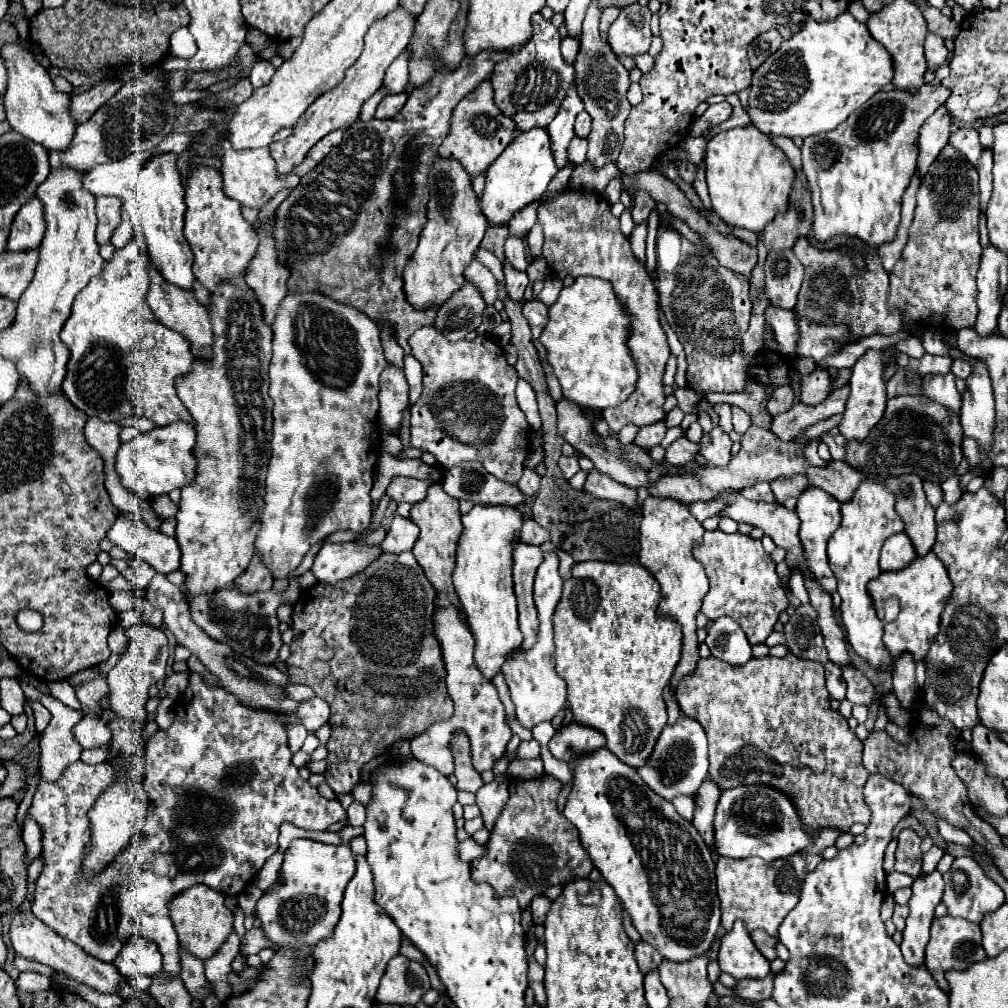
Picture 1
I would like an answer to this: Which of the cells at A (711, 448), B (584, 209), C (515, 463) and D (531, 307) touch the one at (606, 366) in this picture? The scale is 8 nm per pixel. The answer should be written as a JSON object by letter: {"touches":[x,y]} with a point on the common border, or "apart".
{"A":"apart","B":{"touches":[628,337]},"C":"apart","D":{"touches":[547,322]}}

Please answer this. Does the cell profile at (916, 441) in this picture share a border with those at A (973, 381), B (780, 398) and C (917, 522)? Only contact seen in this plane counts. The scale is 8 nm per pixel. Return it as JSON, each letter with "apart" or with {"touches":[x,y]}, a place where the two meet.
{"A":{"touches":[960,424]},"B":"apart","C":{"touches":[910,473]}}

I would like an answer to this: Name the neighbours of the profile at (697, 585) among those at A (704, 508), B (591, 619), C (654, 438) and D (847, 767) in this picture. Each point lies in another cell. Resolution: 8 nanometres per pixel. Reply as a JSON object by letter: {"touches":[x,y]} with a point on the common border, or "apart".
{"A":{"touches":[692,515]},"B":{"touches":[665,615]},"C":"apart","D":{"touches":[687,675]}}

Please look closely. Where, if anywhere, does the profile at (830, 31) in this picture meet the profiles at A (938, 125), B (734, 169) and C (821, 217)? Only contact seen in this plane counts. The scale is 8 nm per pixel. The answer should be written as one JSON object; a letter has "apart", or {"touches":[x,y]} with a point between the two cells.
{"A":"apart","B":{"touches":[759,130]},"C":{"touches":[845,120]}}

